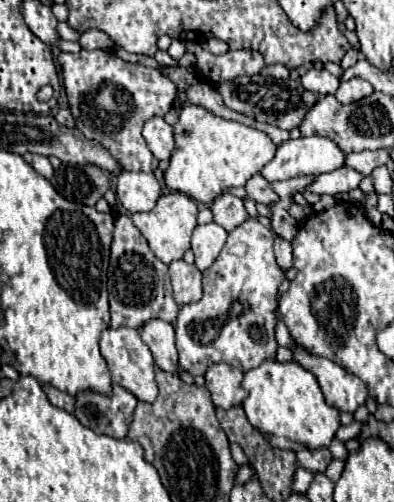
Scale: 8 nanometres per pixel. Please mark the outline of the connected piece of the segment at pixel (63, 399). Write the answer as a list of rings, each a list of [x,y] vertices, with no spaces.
[[[42,385],[42,389],[44,389],[44,393],[48,395],[48,401],[50,401],[54,407],[64,409],[64,411],[68,411],[68,413],[74,411],[74,397],[72,397],[72,395],[68,395],[68,393],[64,393],[64,391],[58,391],[58,389],[52,387],[52,385]]]

